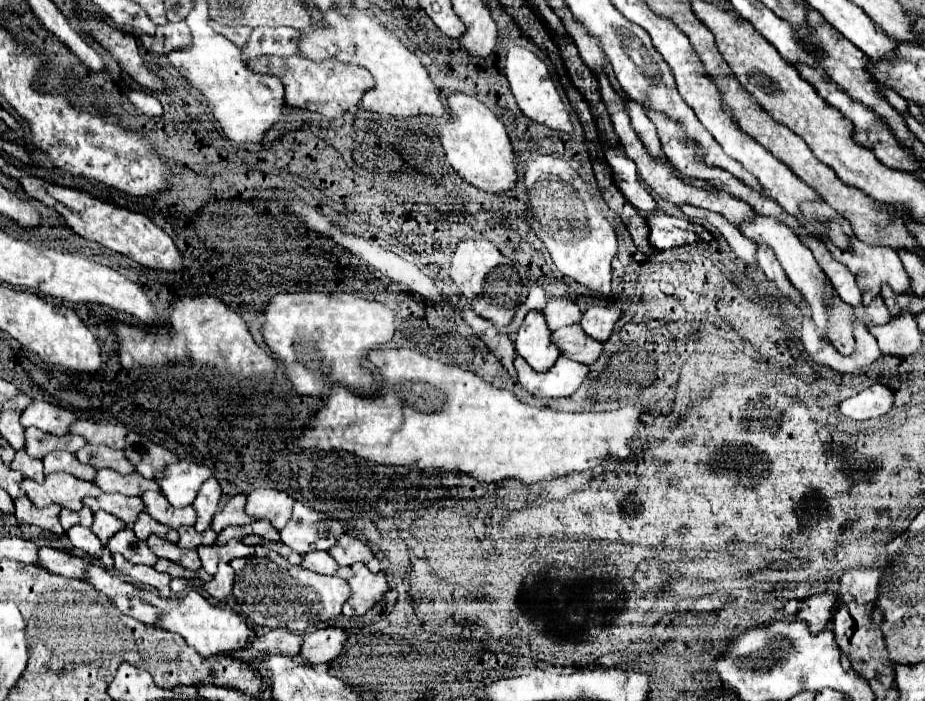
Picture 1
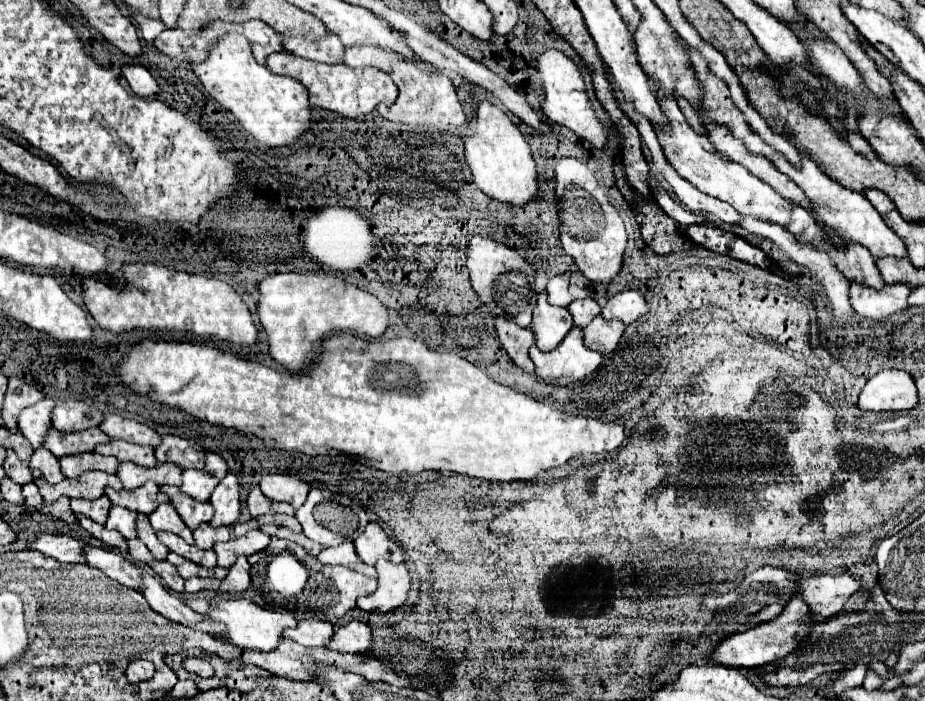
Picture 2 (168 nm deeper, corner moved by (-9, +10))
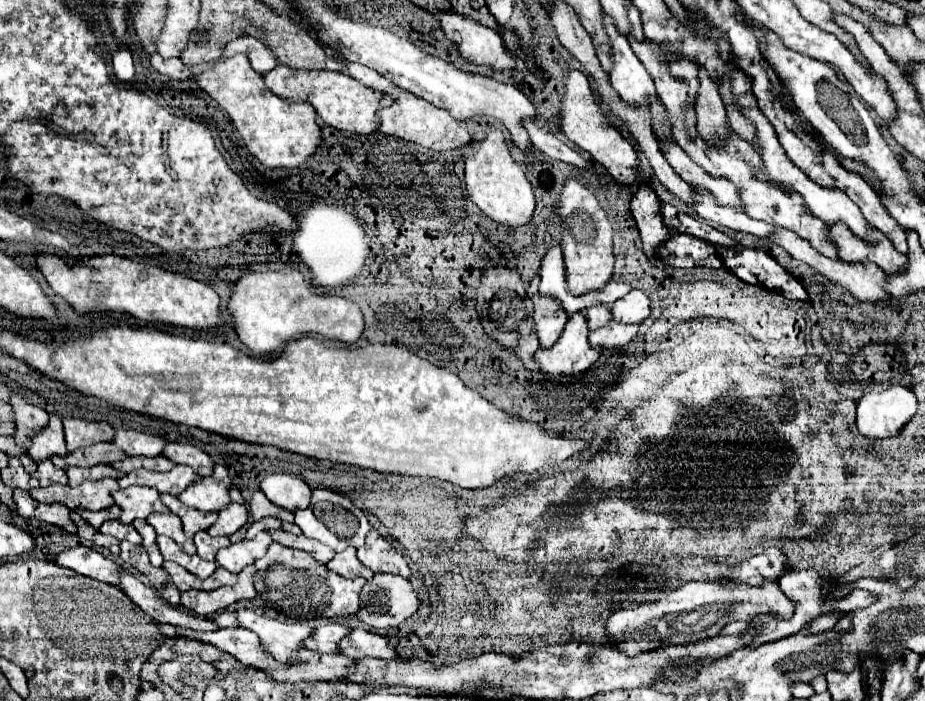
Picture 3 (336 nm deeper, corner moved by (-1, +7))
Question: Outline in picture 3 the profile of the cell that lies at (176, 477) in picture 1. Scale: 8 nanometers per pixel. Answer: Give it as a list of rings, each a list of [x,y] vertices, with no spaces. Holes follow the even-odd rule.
[[[215,464],[209,478],[199,478],[197,484],[189,484],[189,488],[179,494],[179,498],[185,502],[185,506],[197,510],[219,510],[229,504],[229,486],[231,480],[227,468]]]

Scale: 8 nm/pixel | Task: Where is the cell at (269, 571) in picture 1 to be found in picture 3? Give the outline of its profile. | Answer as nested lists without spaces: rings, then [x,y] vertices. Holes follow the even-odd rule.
[[[273,544],[257,566],[257,586],[265,584],[267,590],[277,590],[277,594],[261,594],[265,606],[281,612],[289,618],[333,618],[333,616],[351,616],[359,608],[359,594],[365,584],[365,578],[343,578],[331,572],[325,564],[319,564],[311,554]]]

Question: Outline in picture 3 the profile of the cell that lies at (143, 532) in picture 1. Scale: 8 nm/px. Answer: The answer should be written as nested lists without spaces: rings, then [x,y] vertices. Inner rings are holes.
[[[153,512],[149,518],[147,518],[147,522],[155,528],[155,532],[157,534],[165,534],[165,536],[169,536],[171,540],[175,540],[177,544],[183,544],[187,538],[185,538],[185,534],[183,534],[183,528],[181,528],[181,520],[179,520],[179,516],[175,516],[175,514],[159,514],[159,512]]]

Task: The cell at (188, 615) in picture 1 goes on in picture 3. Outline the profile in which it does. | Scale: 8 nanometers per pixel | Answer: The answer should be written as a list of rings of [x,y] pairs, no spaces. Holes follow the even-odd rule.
[[[239,608],[235,610],[235,614],[239,626],[255,632],[261,638],[261,646],[281,662],[299,662],[295,650],[299,650],[301,640],[305,640],[313,632],[313,626],[287,624],[281,620],[255,614],[247,608]]]

